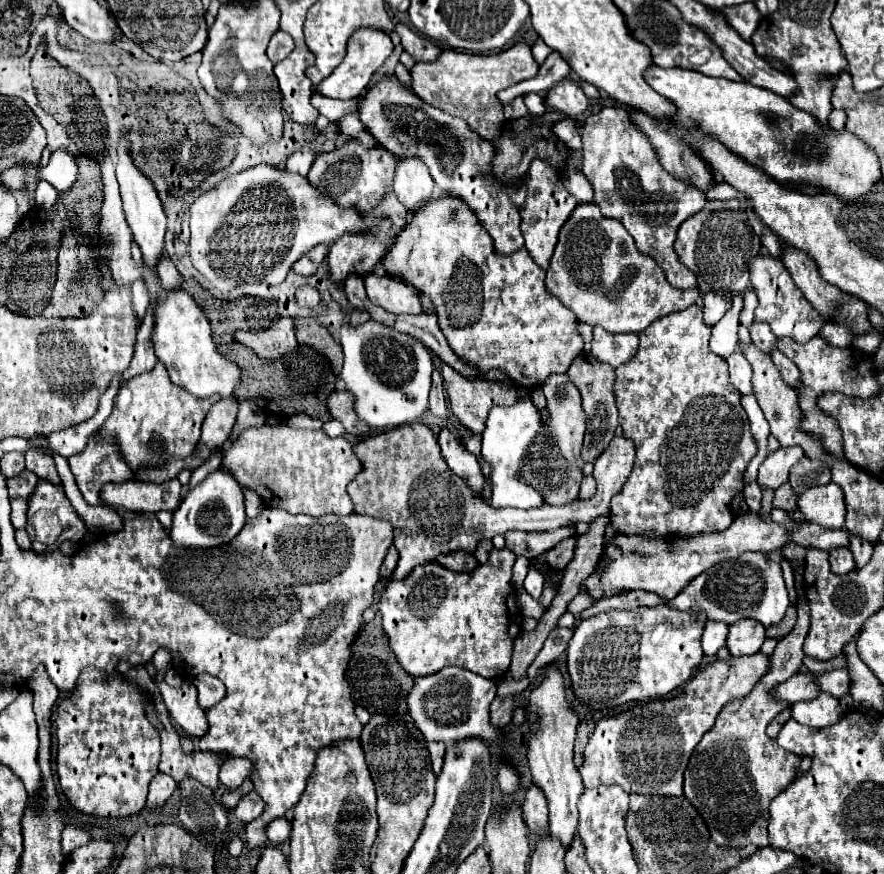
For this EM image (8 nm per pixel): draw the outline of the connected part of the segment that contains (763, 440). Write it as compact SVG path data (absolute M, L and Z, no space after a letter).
M744 395L744 397L740 399L740 403L742 403L742 407L744 407L744 411L746 411L748 419L750 419L750 431L752 431L752 435L754 435L756 447L758 447L758 451L756 451L754 459L750 461L750 465L748 465L748 469L746 469L746 475L744 475L746 481L754 481L760 463L768 457L770 427L768 427L768 421L766 421L766 417L764 417L760 405L756 403L756 397L754 397L754 395Z

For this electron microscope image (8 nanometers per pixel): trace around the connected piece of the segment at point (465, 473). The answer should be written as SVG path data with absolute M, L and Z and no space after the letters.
M448 429L441 430L438 443L446 463L450 465L450 469L468 483L468 487L472 489L472 493L476 497L482 497L484 475L480 471L480 465L476 463L476 456L464 449Z

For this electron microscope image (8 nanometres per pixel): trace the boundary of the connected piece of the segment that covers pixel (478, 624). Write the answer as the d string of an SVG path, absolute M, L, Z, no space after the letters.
M494 547L488 561L471 572L451 571L432 561L414 567L414 571L404 579L388 583L378 603L378 609L382 613L382 625L396 659L412 677L432 675L448 665L464 667L486 679L502 677L508 671L514 637L520 633L520 609L516 605L512 587L514 561L516 555L510 549Z

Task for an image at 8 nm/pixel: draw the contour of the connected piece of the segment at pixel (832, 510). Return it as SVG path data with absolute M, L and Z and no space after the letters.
M828 483L820 487L810 487L798 499L798 509L810 523L826 529L842 529L846 517L844 493L840 485Z

